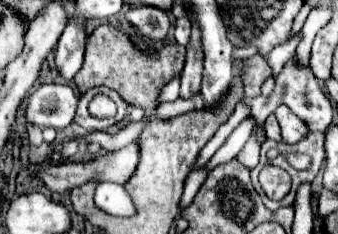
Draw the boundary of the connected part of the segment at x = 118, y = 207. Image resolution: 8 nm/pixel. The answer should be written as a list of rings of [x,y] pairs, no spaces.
[[[100,182],[95,190],[94,202],[98,209],[110,215],[128,215],[134,211],[126,189],[118,183]]]

